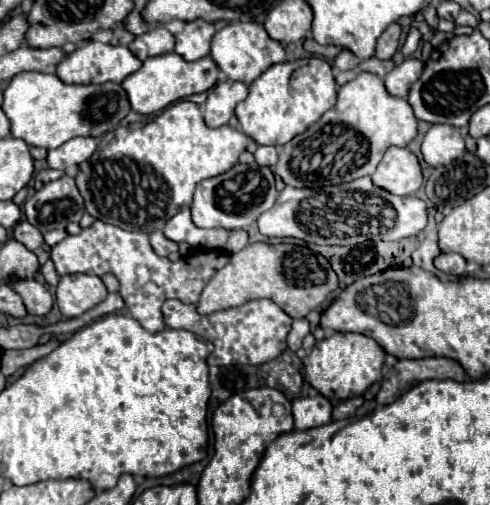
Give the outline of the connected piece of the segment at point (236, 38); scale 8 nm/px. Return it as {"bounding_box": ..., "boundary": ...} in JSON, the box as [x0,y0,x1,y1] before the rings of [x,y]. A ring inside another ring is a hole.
{"bounding_box":[210,23,284,85],"boundary":[[[228,23],[224,29],[214,33],[210,45],[210,57],[230,81],[242,81],[250,85],[270,65],[284,61],[284,45],[270,39],[266,29],[258,23]]]}

